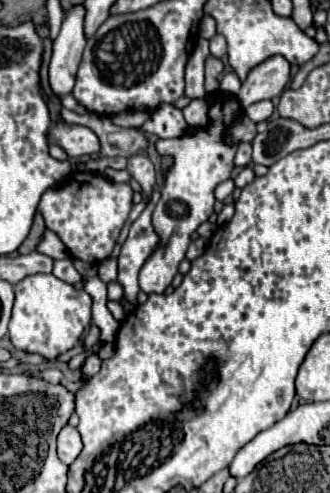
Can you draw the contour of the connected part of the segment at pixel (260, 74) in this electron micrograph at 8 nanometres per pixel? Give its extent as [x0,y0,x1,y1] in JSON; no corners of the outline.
[237,54,291,108]

